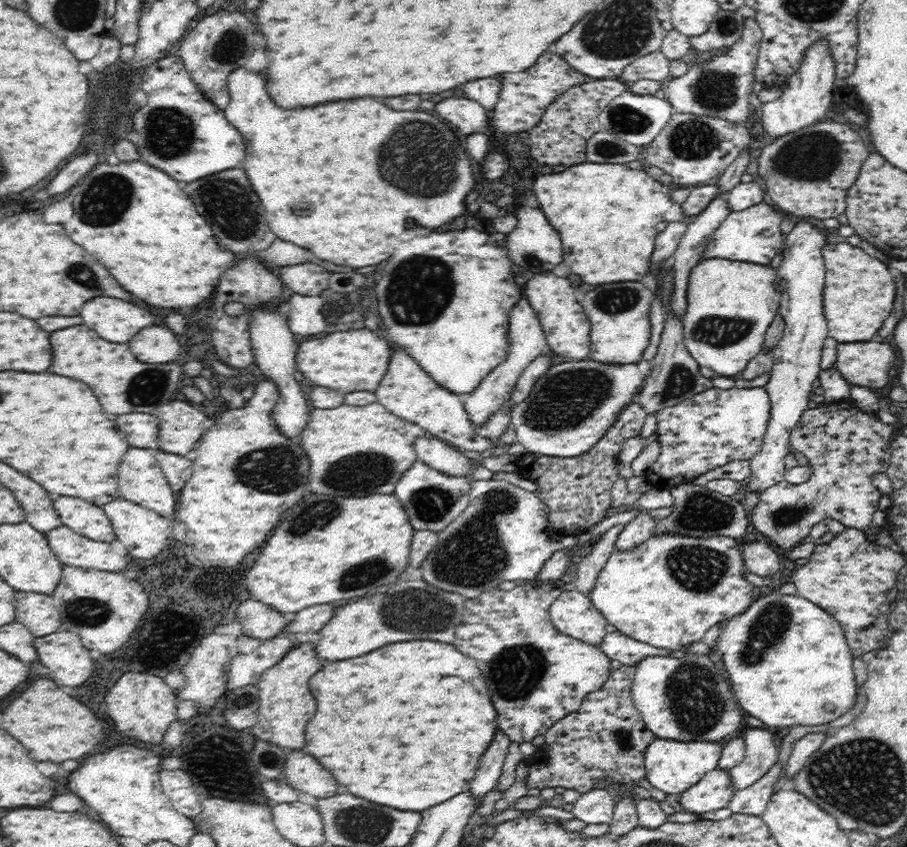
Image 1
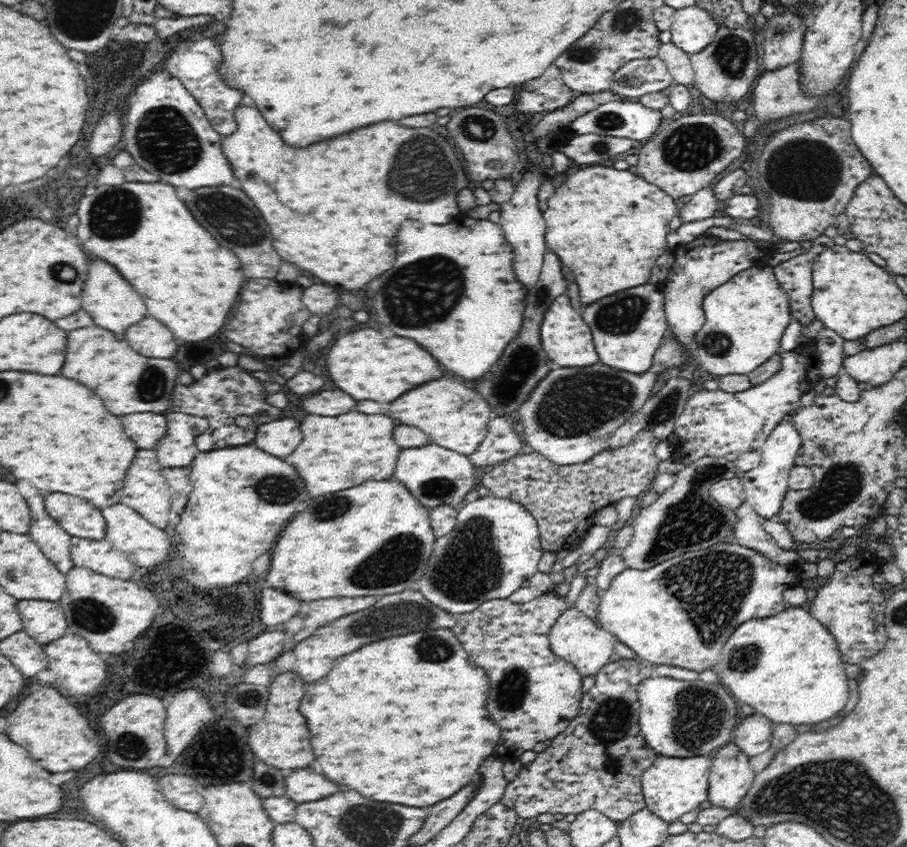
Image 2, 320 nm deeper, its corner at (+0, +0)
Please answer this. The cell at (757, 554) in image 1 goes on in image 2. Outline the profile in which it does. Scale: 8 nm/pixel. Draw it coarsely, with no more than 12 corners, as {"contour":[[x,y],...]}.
{"contour":[[744,501],[730,540],[778,564],[803,564],[764,529],[764,519]]}

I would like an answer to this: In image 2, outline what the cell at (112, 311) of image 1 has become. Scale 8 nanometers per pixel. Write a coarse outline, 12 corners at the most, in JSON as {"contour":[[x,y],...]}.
{"contour":[[90,258],[82,306],[96,326],[124,332],[146,316],[112,264]]}

